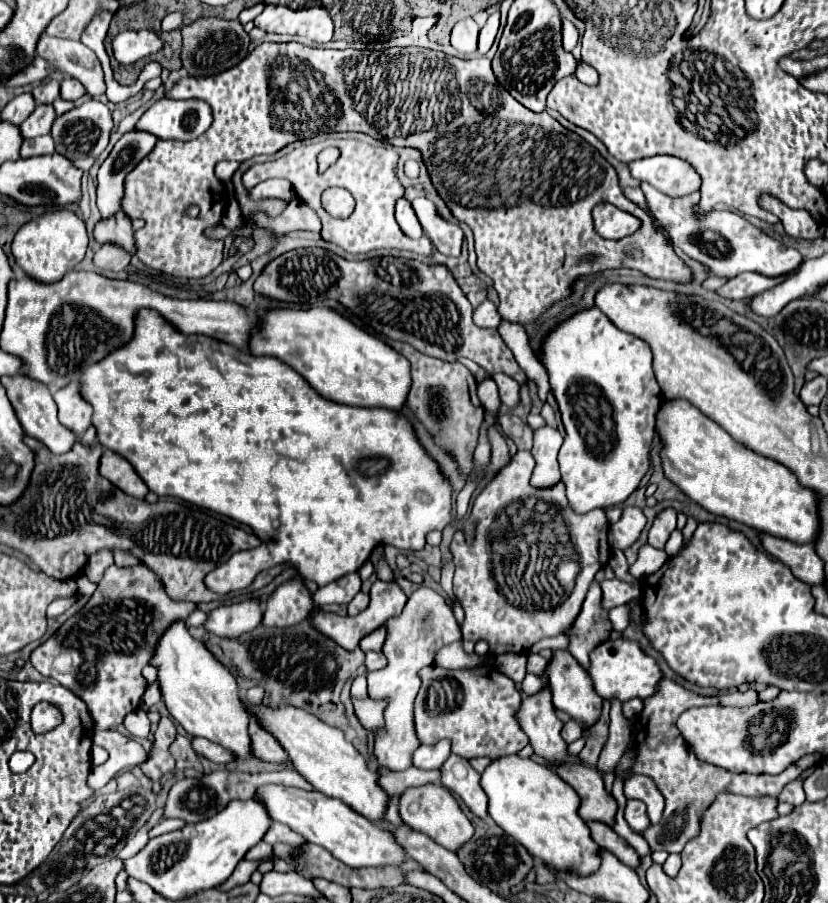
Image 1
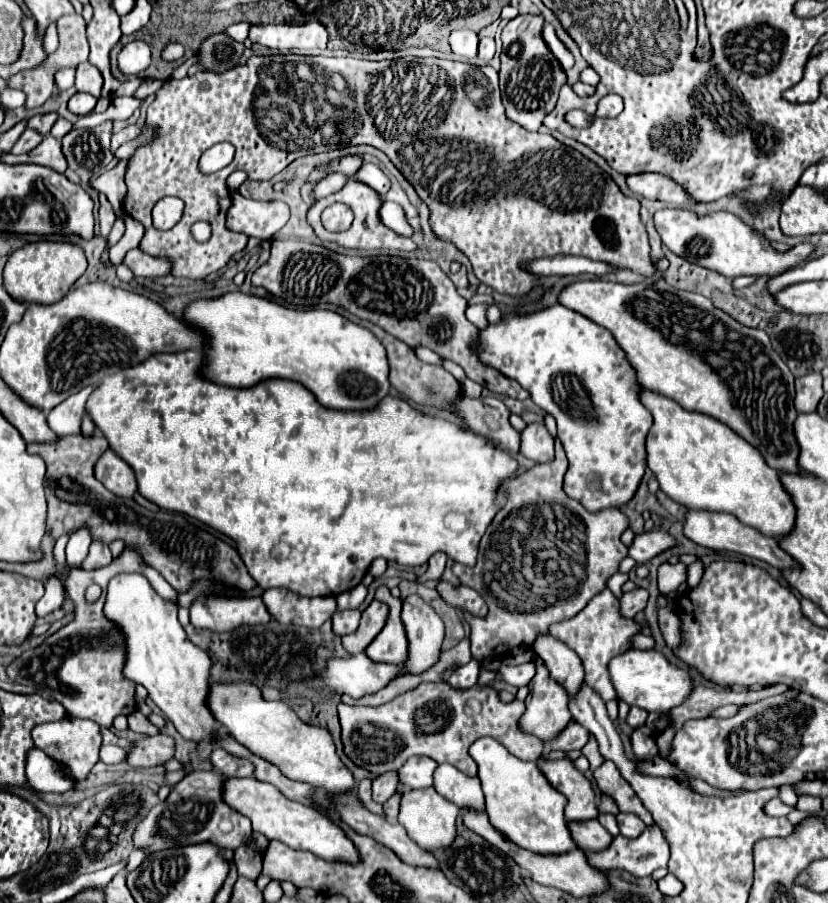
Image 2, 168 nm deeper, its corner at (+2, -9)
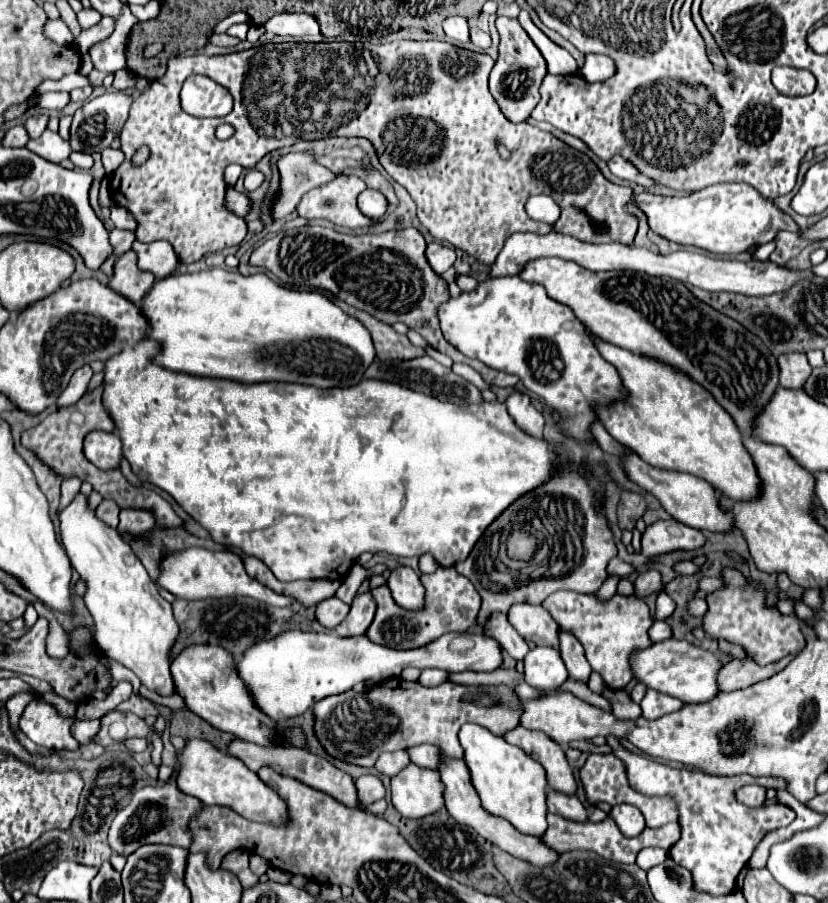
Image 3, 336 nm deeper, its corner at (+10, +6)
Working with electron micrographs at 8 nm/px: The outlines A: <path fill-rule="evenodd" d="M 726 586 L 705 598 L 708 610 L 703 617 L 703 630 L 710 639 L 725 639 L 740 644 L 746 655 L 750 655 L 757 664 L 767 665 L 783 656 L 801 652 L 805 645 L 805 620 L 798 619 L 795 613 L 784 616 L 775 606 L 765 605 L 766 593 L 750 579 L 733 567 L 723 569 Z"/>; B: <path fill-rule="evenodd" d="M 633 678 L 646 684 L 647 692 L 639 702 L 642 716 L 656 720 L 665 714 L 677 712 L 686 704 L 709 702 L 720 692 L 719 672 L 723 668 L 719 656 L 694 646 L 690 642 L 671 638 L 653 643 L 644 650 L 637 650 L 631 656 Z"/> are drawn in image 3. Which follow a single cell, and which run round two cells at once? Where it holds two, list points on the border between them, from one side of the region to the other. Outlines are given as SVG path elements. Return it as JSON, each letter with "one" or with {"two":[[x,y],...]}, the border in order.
{"A":"one","B":{"two":[[647,689],[652,688],[673,695],[683,703]]}}

